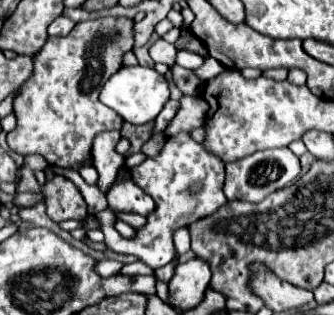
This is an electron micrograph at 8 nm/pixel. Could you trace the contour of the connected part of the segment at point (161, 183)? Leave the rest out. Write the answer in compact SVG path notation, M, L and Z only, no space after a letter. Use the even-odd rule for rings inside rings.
M178 133L174 137L168 137L162 153L158 157L146 159L138 167L132 167L130 175L132 181L144 193L148 193L156 203L154 211L146 217L146 225L136 229L136 235L132 239L126 239L114 229L116 217L110 211L102 211L96 217L102 223L102 231L106 235L104 241L108 249L116 253L136 255L152 269L168 265L176 257L176 247L172 237L174 231L180 227L178 223L192 223L206 215L212 215L228 201L222 191L224 177L226 177L224 163L216 155L210 155L210 151L206 151L202 143L196 143L188 133Z

